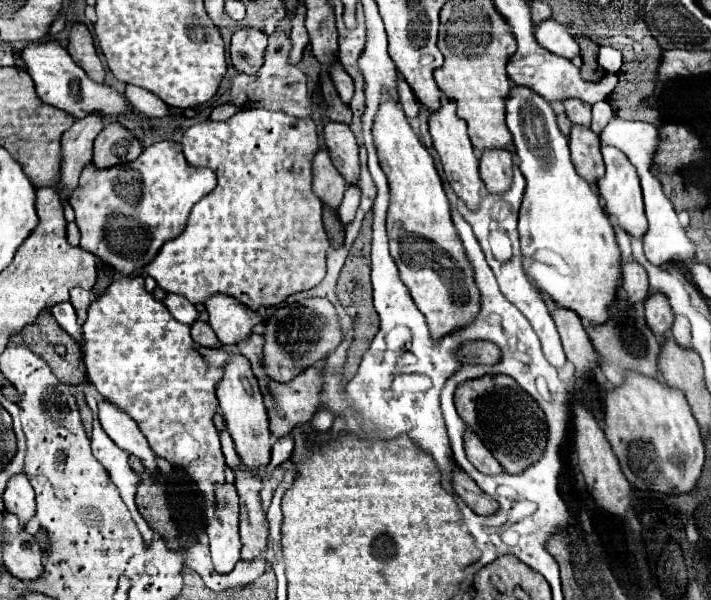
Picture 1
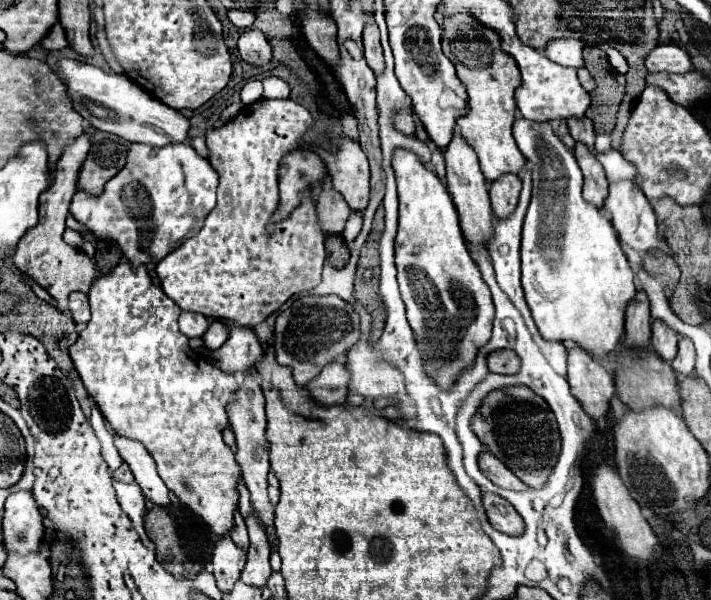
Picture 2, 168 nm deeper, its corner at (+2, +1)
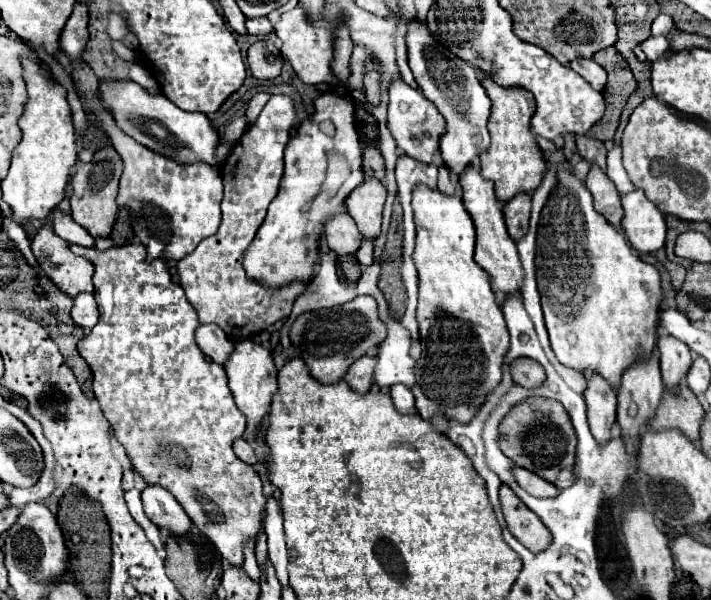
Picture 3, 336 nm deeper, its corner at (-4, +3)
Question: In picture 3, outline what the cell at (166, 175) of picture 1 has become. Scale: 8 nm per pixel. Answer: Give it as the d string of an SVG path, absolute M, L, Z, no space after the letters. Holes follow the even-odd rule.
M82 3L74 5L74 11L62 31L62 51L76 61L74 69L74 83L78 85L84 107L94 107L94 117L108 133L114 149L124 161L124 171L120 179L120 193L118 193L118 207L126 207L132 215L132 227L138 239L148 249L148 261L154 259L174 259L180 261L188 253L196 249L196 245L214 235L220 227L220 201L222 201L222 179L218 169L210 165L196 163L196 165L180 165L168 157L160 157L150 149L144 149L138 141L132 141L118 125L108 111L98 107L96 89L98 77L80 61L80 55L88 43L88 7Z

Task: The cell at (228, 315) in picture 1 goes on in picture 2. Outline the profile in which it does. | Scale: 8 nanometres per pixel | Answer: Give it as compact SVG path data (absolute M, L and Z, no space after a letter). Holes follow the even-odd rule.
M232 323L228 331L226 343L210 353L210 363L228 373L246 373L262 357L260 339L254 329L238 323Z

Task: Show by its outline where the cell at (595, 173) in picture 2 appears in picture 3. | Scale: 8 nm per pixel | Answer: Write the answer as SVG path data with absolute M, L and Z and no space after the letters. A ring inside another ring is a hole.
M592 165L586 177L586 187L594 197L594 209L602 213L610 225L620 229L624 209L620 203L620 195L612 185L612 181L606 177L606 173L602 169L596 169L596 165Z

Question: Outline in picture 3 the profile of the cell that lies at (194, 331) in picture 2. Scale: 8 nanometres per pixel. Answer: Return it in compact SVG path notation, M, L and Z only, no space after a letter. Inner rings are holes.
M200 325L196 329L196 341L202 353L218 365L224 365L234 351L234 343L228 341L226 333L218 325Z

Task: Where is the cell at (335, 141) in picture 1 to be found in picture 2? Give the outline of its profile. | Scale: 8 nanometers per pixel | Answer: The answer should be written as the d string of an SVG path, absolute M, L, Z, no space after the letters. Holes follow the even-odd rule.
M338 137L338 151L334 161L326 167L334 189L344 195L350 209L364 211L370 193L370 169L360 143L350 137Z

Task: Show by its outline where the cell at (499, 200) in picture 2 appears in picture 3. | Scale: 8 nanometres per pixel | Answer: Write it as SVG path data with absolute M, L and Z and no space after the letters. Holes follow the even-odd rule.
M520 193L516 195L512 201L508 201L508 205L504 205L504 217L506 217L506 227L508 233L512 235L514 241L520 241L526 231L528 231L528 223L530 223L530 195Z

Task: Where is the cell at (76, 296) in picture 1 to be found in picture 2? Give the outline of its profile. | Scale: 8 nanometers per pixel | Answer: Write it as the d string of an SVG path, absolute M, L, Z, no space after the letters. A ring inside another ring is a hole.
M72 291L70 293L70 299L68 299L68 307L70 307L70 313L72 313L72 317L74 317L76 323L86 323L90 319L88 297L84 293Z

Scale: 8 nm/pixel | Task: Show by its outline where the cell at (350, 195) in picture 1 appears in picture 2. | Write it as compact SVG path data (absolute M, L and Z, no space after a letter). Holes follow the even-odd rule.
M352 211L350 217L348 217L348 221L346 221L346 227L344 227L342 235L350 243L360 233L360 229L362 229L362 215L358 211Z

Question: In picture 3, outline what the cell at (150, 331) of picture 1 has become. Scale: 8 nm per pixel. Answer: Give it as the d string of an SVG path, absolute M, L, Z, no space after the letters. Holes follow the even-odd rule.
M128 243L128 245L122 245L122 247L112 247L108 251L86 249L86 247L80 247L80 245L70 245L70 249L72 249L72 253L88 259L94 265L94 287L96 287L94 297L96 297L96 303L98 303L98 309L100 309L100 321L90 331L90 335L84 337L78 343L78 353L84 357L84 361L92 369L92 375L94 375L94 395L96 395L96 399L100 403L100 409L102 409L104 417L112 425L114 437L126 449L126 455L132 459L134 471L148 485L160 485L160 487L168 489L176 497L176 501L184 507L184 511L192 519L192 523L202 531L202 535L206 535L214 543L214 547L218 549L218 553L232 567L242 567L244 565L244 543L246 543L246 539L256 539L258 533L260 533L260 529L262 529L262 519L264 519L264 511L266 511L264 509L266 497L262 495L262 481L260 481L258 473L252 469L252 465L240 461L234 455L234 451L232 451L232 441L236 437L242 437L242 433L246 429L246 421L244 421L244 415L240 411L236 411L236 403L232 401L232 393L228 389L228 377L226 377L224 367L208 361L206 355L200 351L196 339L194 339L194 331L200 325L194 307L186 299L184 289L172 281L166 261L158 259L154 263L146 263L146 247L142 243Z

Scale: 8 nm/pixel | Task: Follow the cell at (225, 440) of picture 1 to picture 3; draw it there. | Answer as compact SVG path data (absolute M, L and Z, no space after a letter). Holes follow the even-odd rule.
M263 528L260 530L260 533L256 540L255 555L259 567L263 568L265 561L268 558L267 536Z

